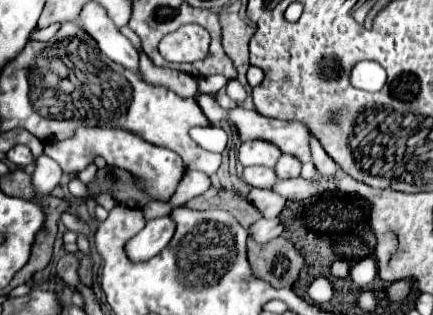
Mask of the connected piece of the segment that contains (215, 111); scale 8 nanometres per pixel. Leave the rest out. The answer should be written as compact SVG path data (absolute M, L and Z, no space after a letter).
M199 92L197 102L201 106L201 110L205 112L205 116L215 124L217 120L233 120L233 124L239 130L241 140L253 140L253 138L265 138L269 142L273 142L275 146L279 146L285 154L293 154L297 156L301 162L309 162L311 160L311 144L309 140L313 138L313 132L309 130L309 126L305 122L297 122L297 120L273 120L273 118L265 118L259 112L251 112L251 110L243 110L243 108L233 108L233 110L223 110L215 98L211 94Z

